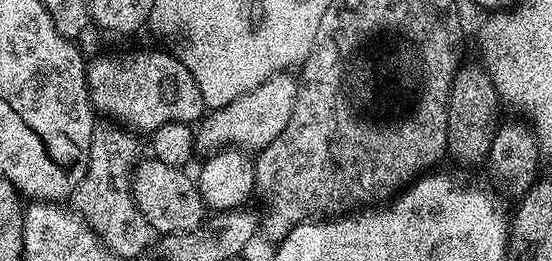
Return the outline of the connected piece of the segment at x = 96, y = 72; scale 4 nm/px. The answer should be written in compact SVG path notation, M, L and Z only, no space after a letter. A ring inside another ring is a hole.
M148 51L137 59L128 59L119 63L108 55L100 55L96 60L87 64L88 92L92 98L92 106L101 116L115 121L133 132L153 133L168 122L195 124L205 114L206 108L202 101L202 93L198 89L198 81L194 81L194 73L186 69L184 62L175 54L167 55L164 51Z

